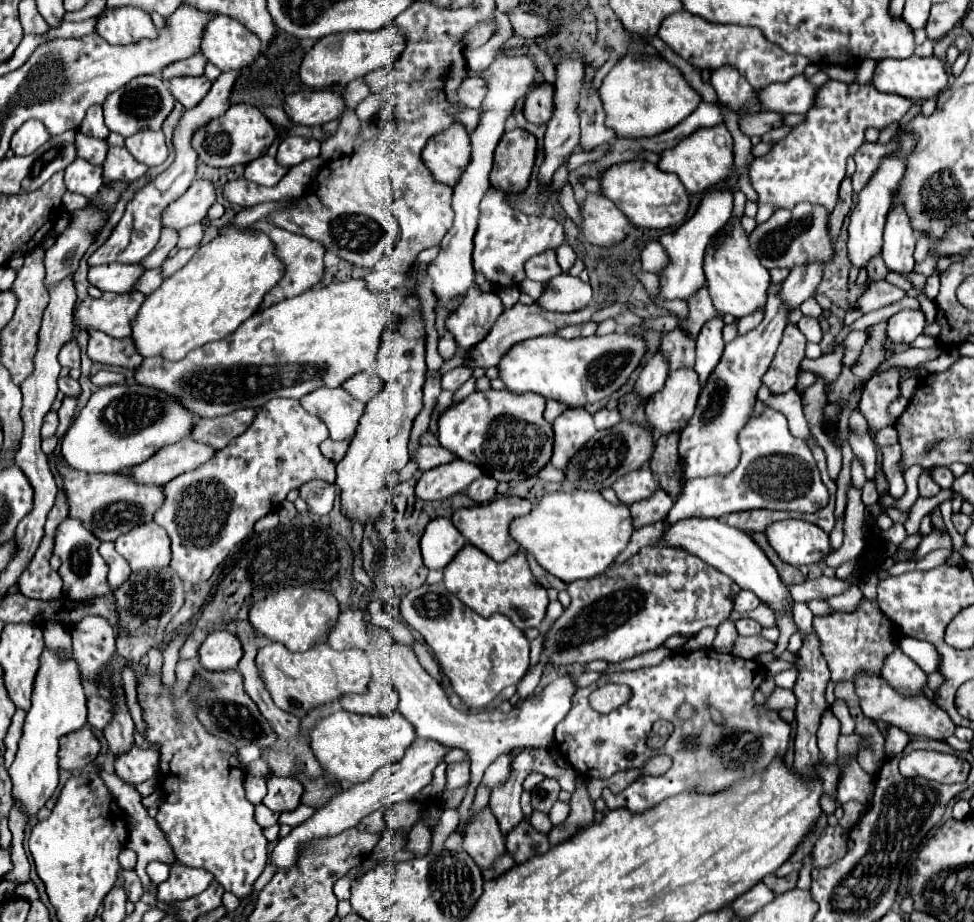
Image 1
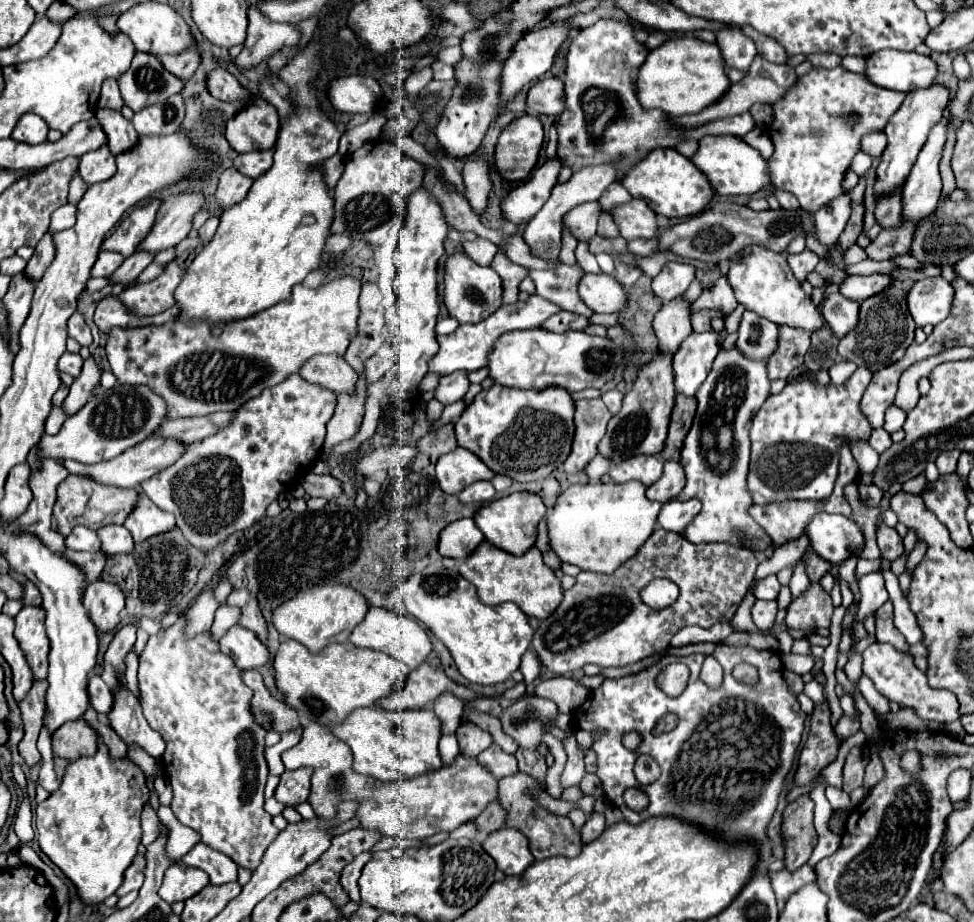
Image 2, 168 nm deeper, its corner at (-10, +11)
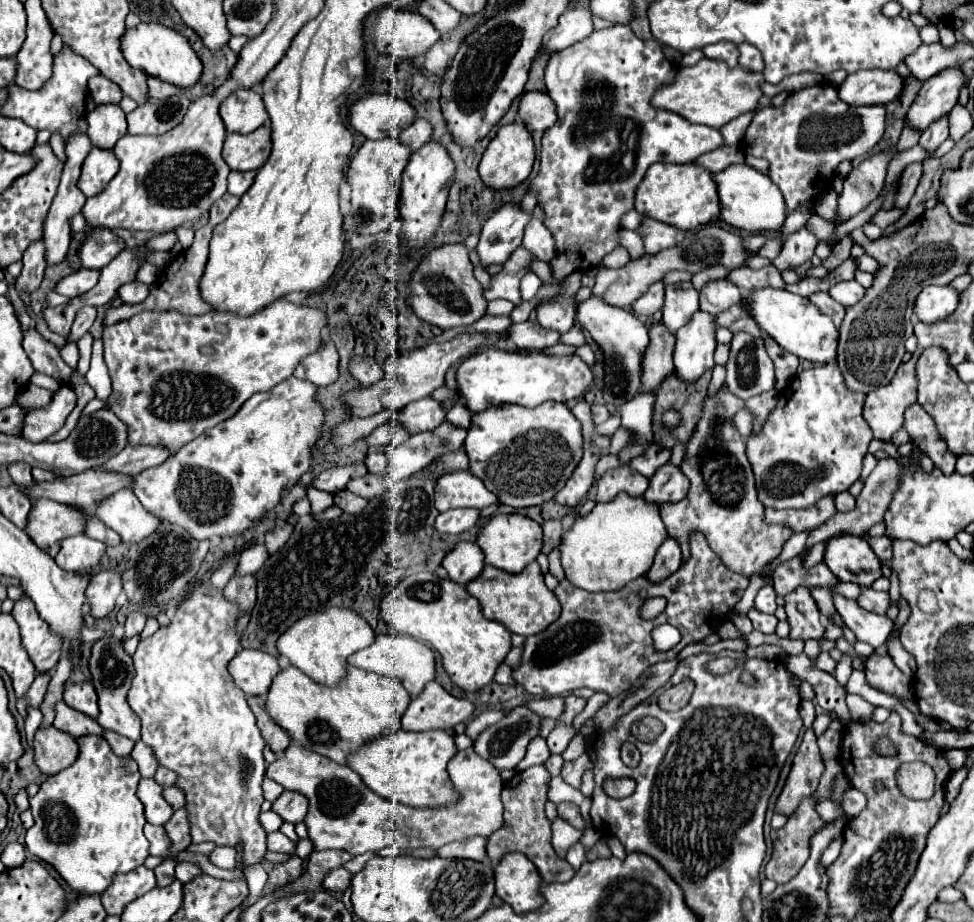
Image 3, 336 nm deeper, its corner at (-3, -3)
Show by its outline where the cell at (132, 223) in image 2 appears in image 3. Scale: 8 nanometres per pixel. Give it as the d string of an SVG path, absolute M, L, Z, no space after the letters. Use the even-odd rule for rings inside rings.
M106 227L90 231L78 249L80 265L86 269L102 269L124 249L124 239Z

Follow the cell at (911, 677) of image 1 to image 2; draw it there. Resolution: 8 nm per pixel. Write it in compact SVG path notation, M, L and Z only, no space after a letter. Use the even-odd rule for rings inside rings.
M885 603L877 609L877 641L879 643L889 643L897 651L901 651L905 655L911 655L905 637L893 625L893 605L891 603Z

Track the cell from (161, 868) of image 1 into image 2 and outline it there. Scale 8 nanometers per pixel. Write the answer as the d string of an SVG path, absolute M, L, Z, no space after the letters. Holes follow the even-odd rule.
M159 807L157 815L168 831L165 853L171 855L171 859L177 863L183 859L183 855L187 855L200 842L201 837L193 829L179 823L179 819L171 813L169 807Z

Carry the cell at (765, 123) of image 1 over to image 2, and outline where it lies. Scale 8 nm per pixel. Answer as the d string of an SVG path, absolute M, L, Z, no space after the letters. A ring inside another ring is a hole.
M601 19L595 25L579 31L579 35L573 39L573 43L569 47L569 53L567 53L567 81L565 81L567 107L561 113L561 117L559 117L559 149L557 149L557 155L573 171L579 171L579 169L583 169L587 165L599 165L599 163L615 161L619 157L625 159L625 163L621 163L621 169L627 171L637 161L641 161L651 149L675 145L675 141L681 141L683 137L693 137L695 141L701 139L703 135L725 135L725 133L743 137L745 133L749 133L755 127L755 121L753 121L751 113L743 113L743 115L737 115L737 117L725 117L725 119L713 121L713 123L703 125L699 129L681 131L681 129L673 127L667 121L665 113L661 113L661 111L645 111L639 105L639 101L635 97L635 89L633 89L635 77L637 77L637 69L645 61L645 57L647 57L645 45L639 45L633 39L633 29L627 23Z

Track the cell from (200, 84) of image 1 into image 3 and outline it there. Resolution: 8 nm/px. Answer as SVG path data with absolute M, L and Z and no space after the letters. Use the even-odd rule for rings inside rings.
M254 89L234 91L224 105L220 105L220 117L228 133L252 133L262 125L268 125L268 113L262 97Z

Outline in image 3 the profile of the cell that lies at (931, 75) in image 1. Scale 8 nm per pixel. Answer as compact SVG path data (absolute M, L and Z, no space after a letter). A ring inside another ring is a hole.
M856 71L838 87L838 97L848 105L884 105L902 91L902 79L894 71Z

